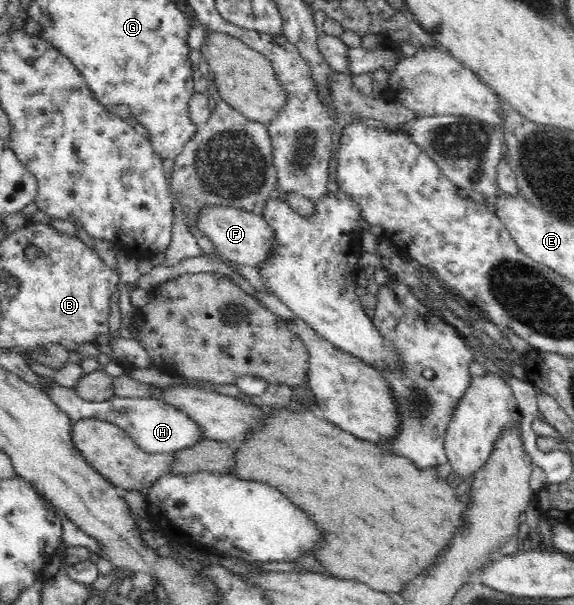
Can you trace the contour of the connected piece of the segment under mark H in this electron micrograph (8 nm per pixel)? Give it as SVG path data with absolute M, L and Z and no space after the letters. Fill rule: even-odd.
M53 383L44 392L52 401L66 412L71 420L97 419L112 422L123 429L135 441L135 444L151 454L174 453L175 451L193 446L198 440L205 439L202 430L192 418L174 406L163 402L161 398L131 398L113 396L101 402L83 400L73 390L60 384Z

